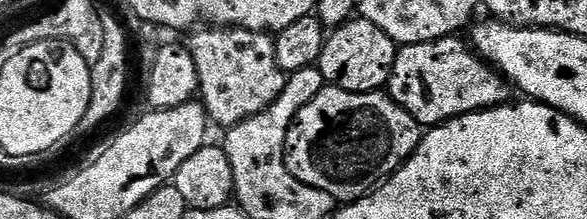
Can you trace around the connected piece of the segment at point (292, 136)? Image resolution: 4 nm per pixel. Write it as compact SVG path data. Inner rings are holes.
M326 86L319 92L313 100L306 106L302 106L302 110L298 110L298 114L294 118L294 122L290 126L290 130L286 134L286 146L284 147L284 161L290 170L290 174L294 178L298 178L298 182L302 182L311 188L318 190L326 190L326 194L330 194L337 202L351 202L359 200L360 197L369 195L377 186L384 183L388 177L393 176L395 172L407 162L416 148L420 145L422 139L422 125L414 119L406 110L402 110L402 106L394 103L391 96L383 91L379 92L347 92L341 88L333 88Z

